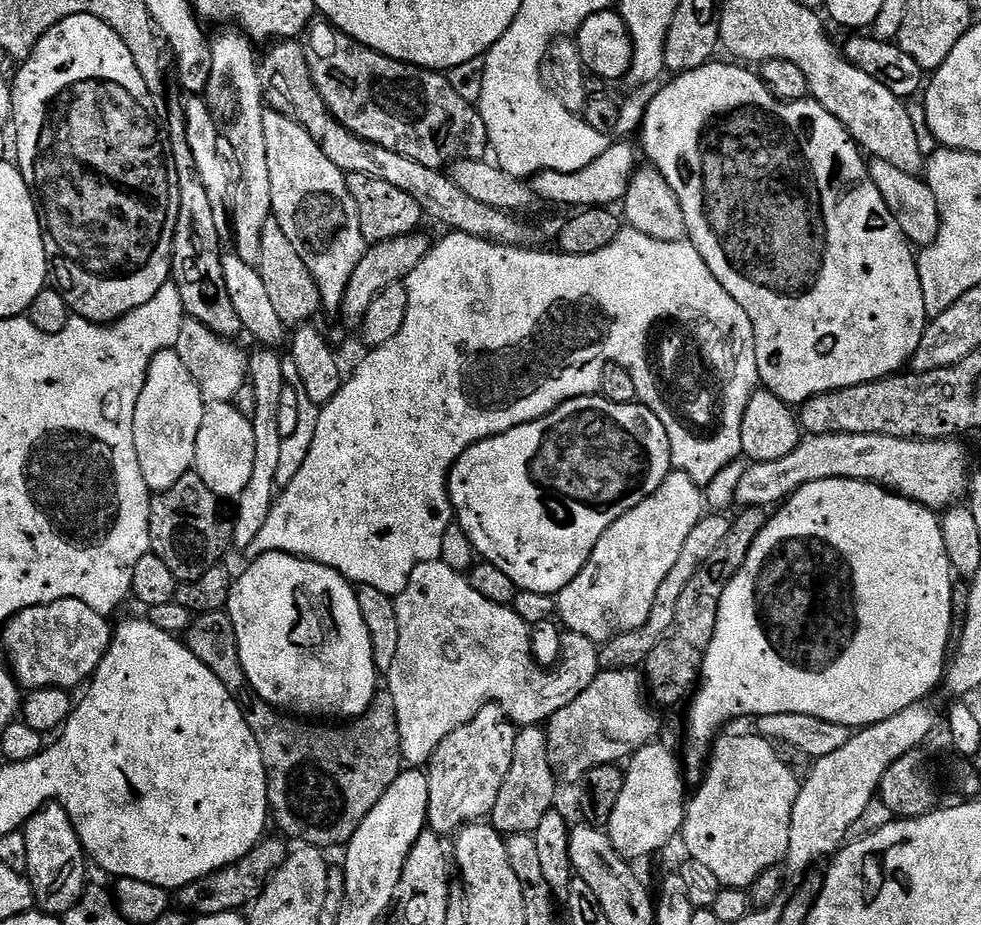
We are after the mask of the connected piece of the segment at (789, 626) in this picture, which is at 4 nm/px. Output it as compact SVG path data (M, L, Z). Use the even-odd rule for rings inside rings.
M840 477L802 485L769 515L763 530L758 534L758 538L754 538L746 554L746 562L742 562L738 574L730 578L730 586L726 586L718 602L718 622L714 626L714 638L710 638L706 658L700 667L698 687L691 697L692 705L688 708L689 748L686 764L687 767L688 764L692 767L686 772L689 781L692 779L696 782L701 779L701 769L705 767L710 756L709 745L717 739L721 731L719 728L735 716L759 718L778 714L810 715L826 722L837 723L838 726L849 730L859 730L869 728L870 725L882 722L910 706L927 701L928 695L939 684L941 687L946 676L946 661L950 656L948 635L951 632L953 635L954 632L951 604L954 569L946 554L946 542L942 538L940 521L941 517L931 508L924 507L916 500L907 500L895 490L882 488L870 481L843 480Z

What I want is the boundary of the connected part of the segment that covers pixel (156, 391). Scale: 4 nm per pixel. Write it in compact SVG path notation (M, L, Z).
M173 349L162 350L150 362L138 406L134 406L134 446L138 450L138 466L146 478L149 493L170 490L183 476L193 471L199 427L206 405L198 382L186 370L186 362Z

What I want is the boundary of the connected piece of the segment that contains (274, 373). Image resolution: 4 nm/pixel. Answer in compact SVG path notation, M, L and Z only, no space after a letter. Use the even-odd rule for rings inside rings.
M260 346L248 357L248 370L250 383L254 390L254 402L258 402L258 410L250 417L253 428L255 447L254 470L251 471L250 482L242 490L235 501L236 516L232 520L232 544L240 547L240 550L247 550L250 542L258 538L262 526L266 526L266 518L270 518L270 510L278 495L276 477L278 462L281 461L281 447L284 437L278 430L278 398L286 387L284 380L284 364L280 361L279 351L268 346Z

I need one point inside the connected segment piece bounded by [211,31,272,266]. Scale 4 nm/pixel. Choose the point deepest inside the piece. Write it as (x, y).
(252, 208)

